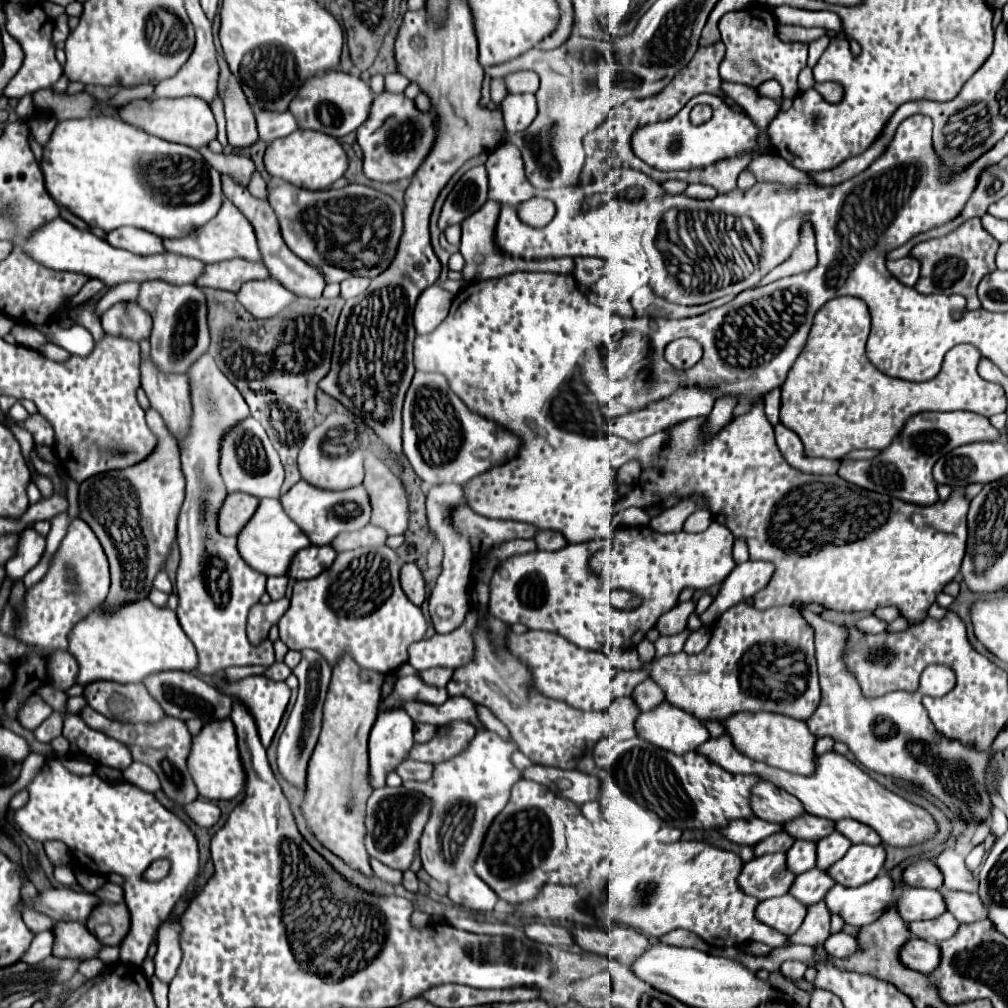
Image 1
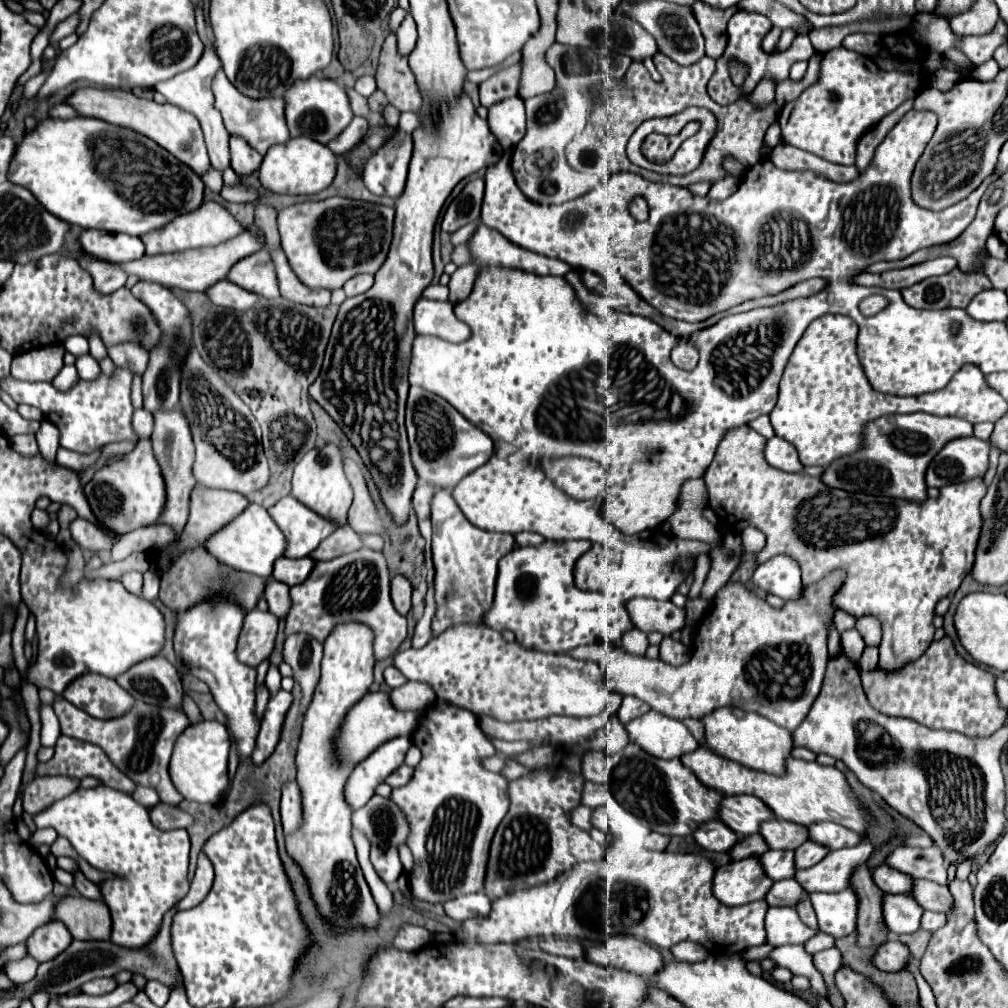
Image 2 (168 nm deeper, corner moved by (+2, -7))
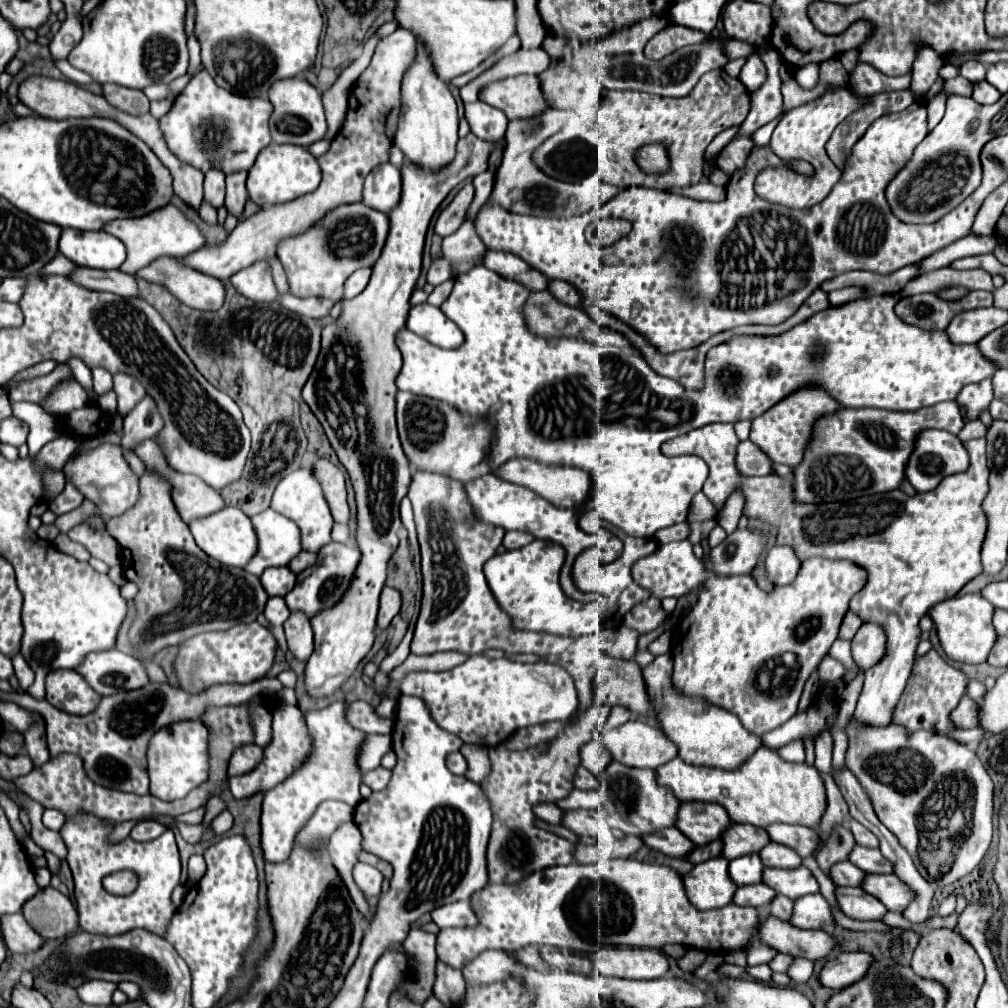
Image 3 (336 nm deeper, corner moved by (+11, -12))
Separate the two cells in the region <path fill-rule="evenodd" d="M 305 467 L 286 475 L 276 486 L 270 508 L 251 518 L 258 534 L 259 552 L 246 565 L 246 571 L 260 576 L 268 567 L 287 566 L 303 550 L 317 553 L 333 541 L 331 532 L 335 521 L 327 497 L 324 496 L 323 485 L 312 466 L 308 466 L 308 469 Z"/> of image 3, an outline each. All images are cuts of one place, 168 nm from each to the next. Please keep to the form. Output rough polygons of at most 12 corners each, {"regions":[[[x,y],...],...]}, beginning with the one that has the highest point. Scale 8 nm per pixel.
{"regions":[[[312,466],[278,483],[270,508],[296,522],[303,550],[333,541],[323,485]],[[268,508],[251,518],[259,552],[245,570],[260,576],[303,551],[292,519]]]}

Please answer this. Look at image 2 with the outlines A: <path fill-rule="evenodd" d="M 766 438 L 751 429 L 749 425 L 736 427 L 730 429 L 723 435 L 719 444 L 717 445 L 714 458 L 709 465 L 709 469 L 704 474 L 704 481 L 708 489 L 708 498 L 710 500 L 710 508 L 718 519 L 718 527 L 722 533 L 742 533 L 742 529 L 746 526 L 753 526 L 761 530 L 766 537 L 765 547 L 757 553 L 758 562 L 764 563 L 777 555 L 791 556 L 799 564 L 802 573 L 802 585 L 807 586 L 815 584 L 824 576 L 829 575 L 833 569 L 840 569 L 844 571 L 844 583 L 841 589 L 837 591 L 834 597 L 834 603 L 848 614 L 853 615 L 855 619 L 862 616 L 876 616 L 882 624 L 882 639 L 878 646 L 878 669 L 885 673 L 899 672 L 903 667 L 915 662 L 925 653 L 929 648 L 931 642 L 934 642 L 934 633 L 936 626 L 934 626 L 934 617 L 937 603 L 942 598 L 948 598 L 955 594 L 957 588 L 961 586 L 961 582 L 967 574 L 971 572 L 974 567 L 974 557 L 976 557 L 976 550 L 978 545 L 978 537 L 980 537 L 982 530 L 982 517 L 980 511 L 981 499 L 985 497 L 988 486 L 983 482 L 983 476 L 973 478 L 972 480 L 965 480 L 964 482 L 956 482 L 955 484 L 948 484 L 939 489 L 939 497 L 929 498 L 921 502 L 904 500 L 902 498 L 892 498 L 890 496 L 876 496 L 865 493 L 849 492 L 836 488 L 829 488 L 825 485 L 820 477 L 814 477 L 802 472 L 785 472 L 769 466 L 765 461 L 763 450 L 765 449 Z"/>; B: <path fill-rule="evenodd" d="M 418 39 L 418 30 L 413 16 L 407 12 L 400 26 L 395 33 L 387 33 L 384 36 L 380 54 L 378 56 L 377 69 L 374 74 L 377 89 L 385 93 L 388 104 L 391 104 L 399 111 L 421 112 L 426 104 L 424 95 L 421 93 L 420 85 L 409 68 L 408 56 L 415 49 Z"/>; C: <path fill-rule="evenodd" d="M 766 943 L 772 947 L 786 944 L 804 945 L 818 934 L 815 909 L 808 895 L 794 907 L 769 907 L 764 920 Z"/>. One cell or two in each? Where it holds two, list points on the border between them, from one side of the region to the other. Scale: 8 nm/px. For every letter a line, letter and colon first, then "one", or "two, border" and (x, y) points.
A: one
B: two, border (395, 33), (397, 52), (407, 57)
C: two, border (794, 907), (798, 917), (816, 930)

